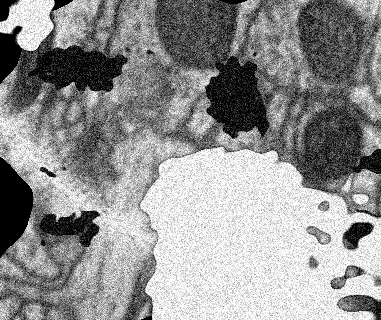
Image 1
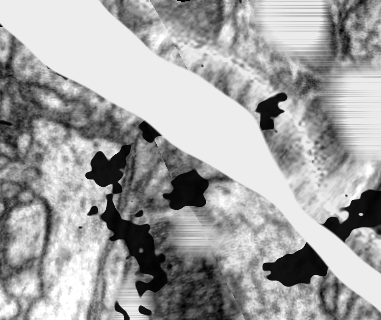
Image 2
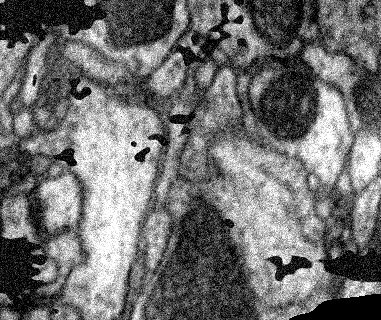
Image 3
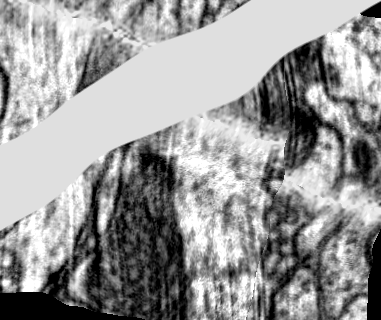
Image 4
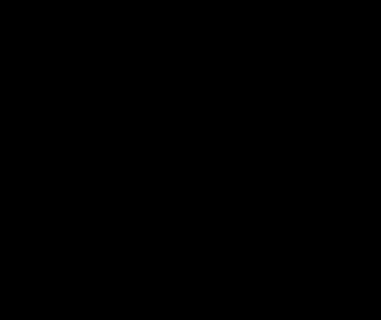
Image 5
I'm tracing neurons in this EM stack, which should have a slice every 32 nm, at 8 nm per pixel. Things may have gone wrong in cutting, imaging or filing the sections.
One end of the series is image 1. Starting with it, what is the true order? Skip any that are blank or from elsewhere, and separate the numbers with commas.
1, 4, 2, 3

